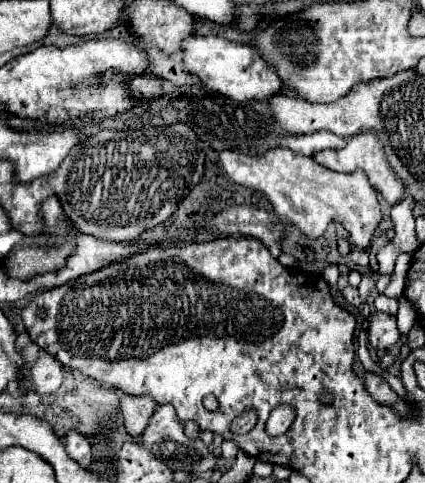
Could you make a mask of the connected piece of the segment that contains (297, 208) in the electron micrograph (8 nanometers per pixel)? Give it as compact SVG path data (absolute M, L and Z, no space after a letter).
M289 148L269 150L265 156L257 158L225 150L221 152L221 168L237 184L263 192L273 204L277 216L293 222L309 238L323 236L327 224L335 220L347 228L353 246L367 250L379 222L383 220L377 192L365 178L363 170L355 170L351 174L333 172L313 162L311 156L303 156Z

